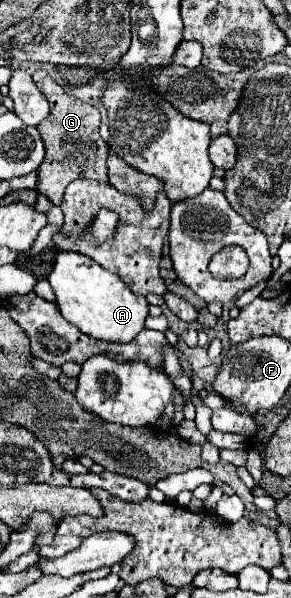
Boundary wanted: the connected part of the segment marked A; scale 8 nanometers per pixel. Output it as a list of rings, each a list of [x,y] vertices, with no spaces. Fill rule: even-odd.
[[[57,251],[47,279],[55,291],[61,315],[81,333],[101,341],[129,343],[139,331],[143,331],[149,307],[145,297],[133,295],[119,275],[103,269],[91,257],[75,251]]]

